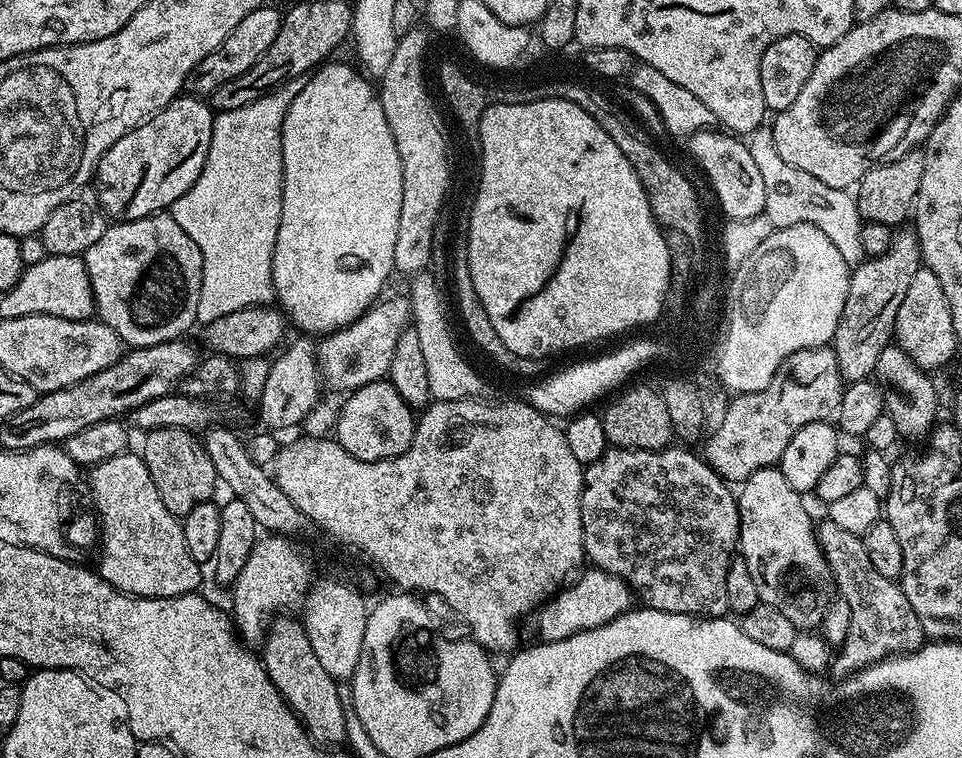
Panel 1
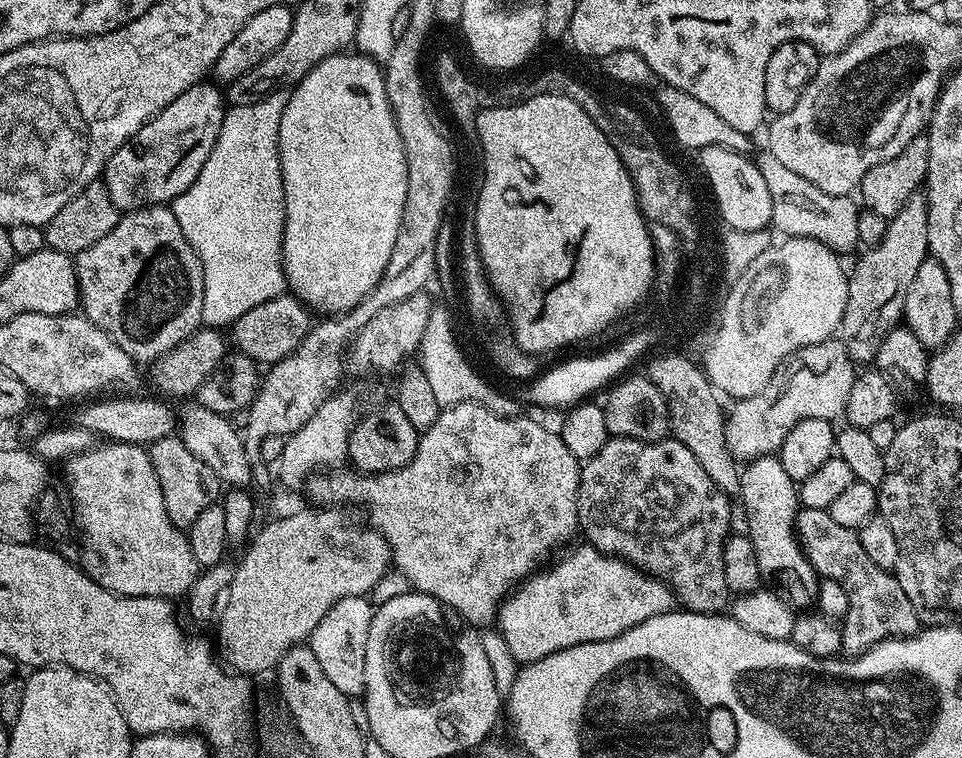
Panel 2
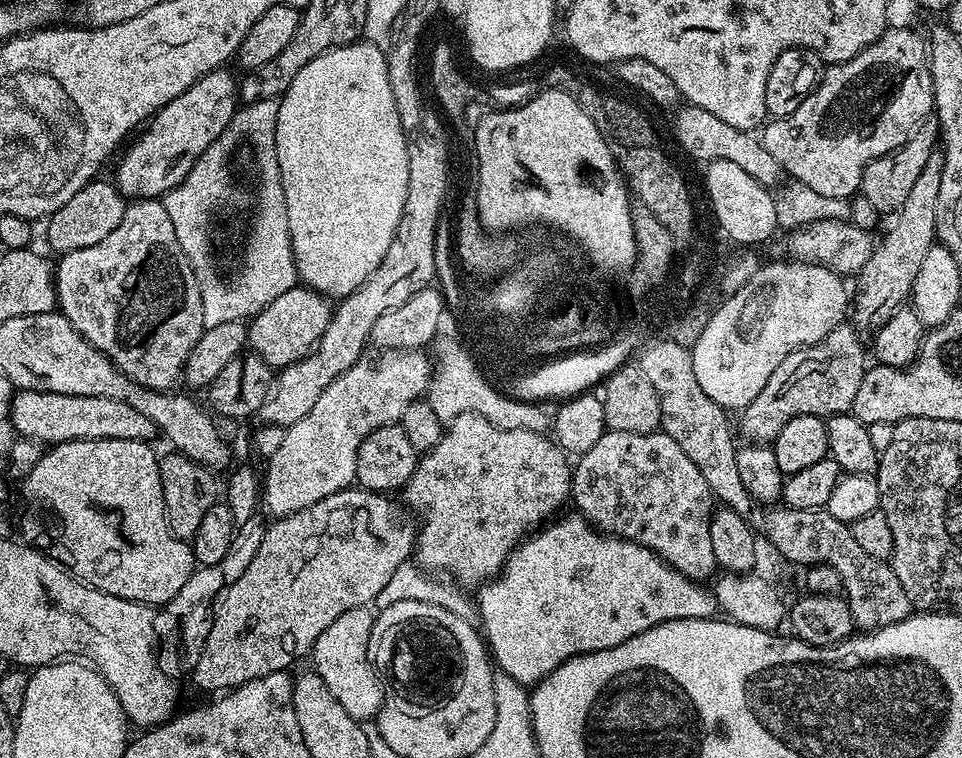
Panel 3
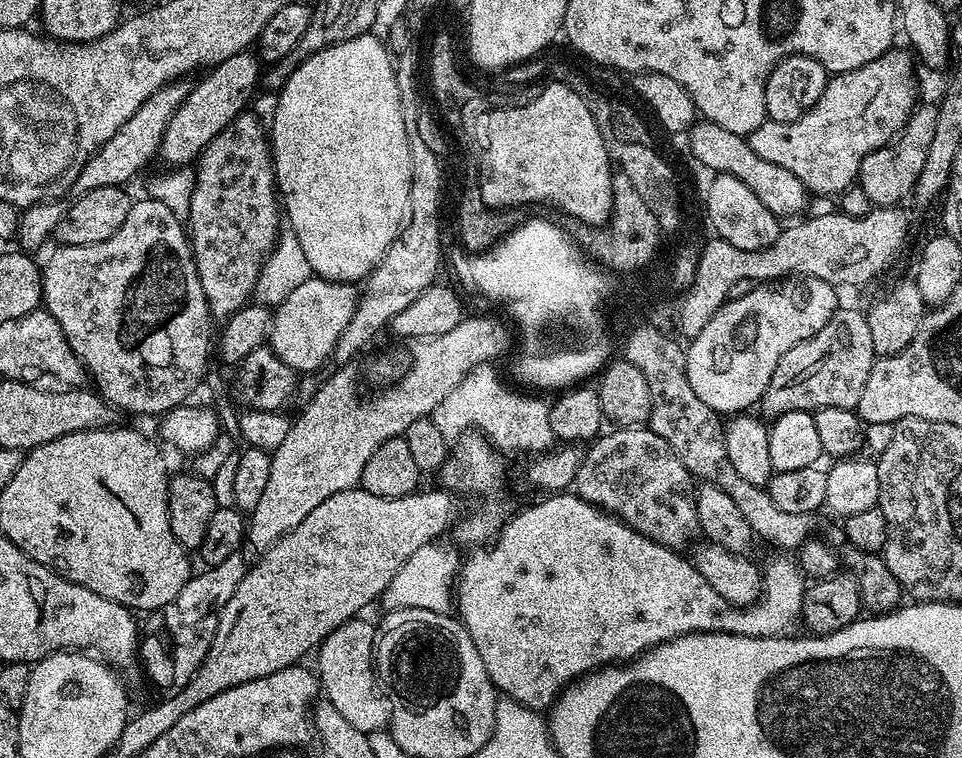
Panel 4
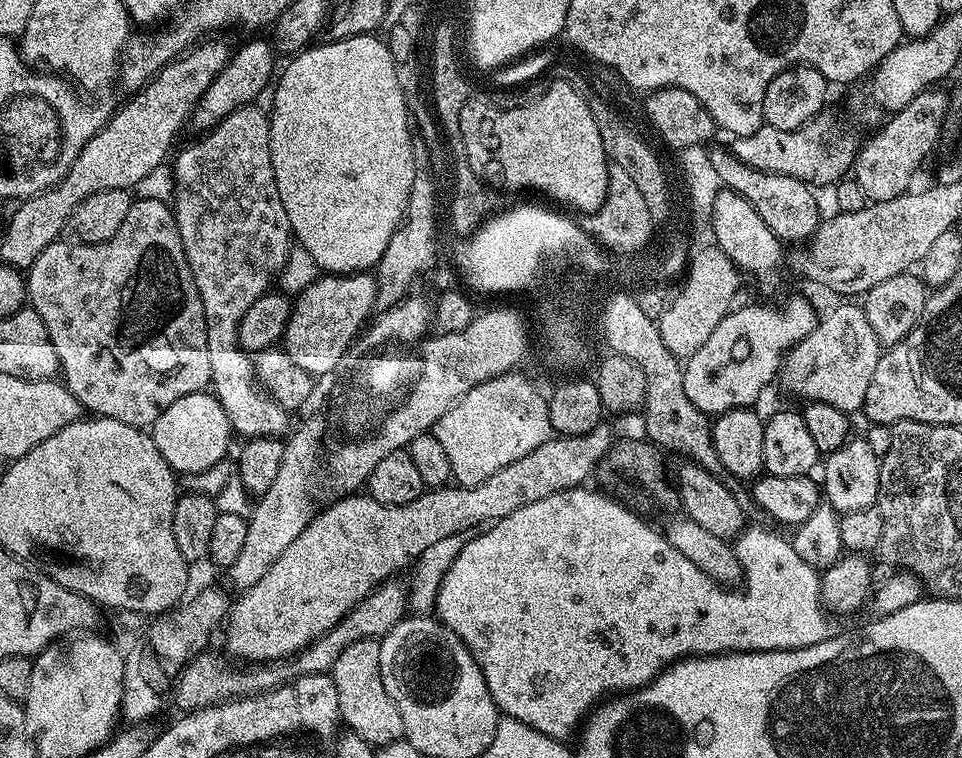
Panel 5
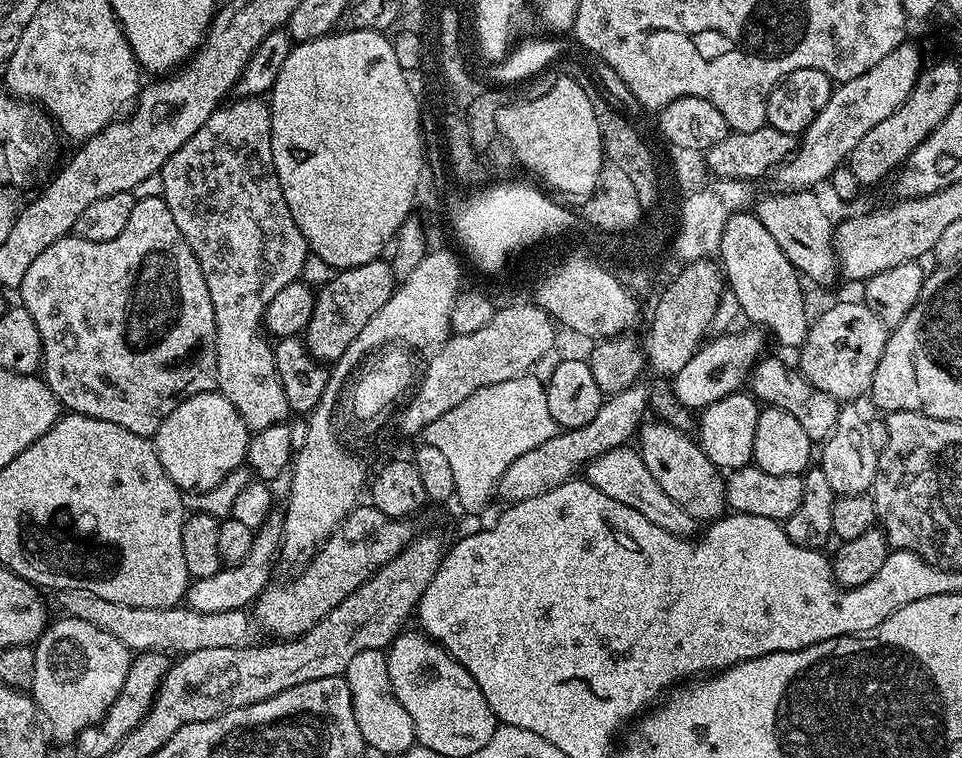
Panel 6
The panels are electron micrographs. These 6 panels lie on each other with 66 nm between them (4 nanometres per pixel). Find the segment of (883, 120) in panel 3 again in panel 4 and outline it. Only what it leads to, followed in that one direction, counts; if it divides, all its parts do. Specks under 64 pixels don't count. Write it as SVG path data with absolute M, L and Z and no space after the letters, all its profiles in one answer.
M886 51L874 58L874 62L858 66L858 70L835 73L826 90L822 90L822 98L818 98L802 118L794 122L765 119L758 130L746 137L750 150L754 150L758 158L790 170L809 193L820 198L835 197L857 183L860 160L902 131L918 104L913 57L896 51Z

